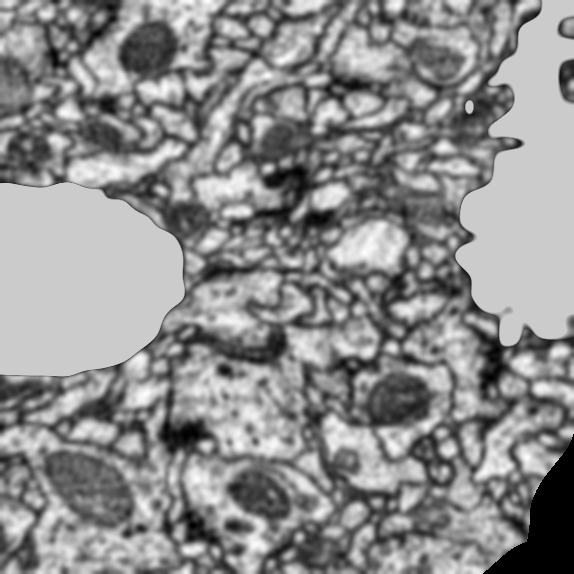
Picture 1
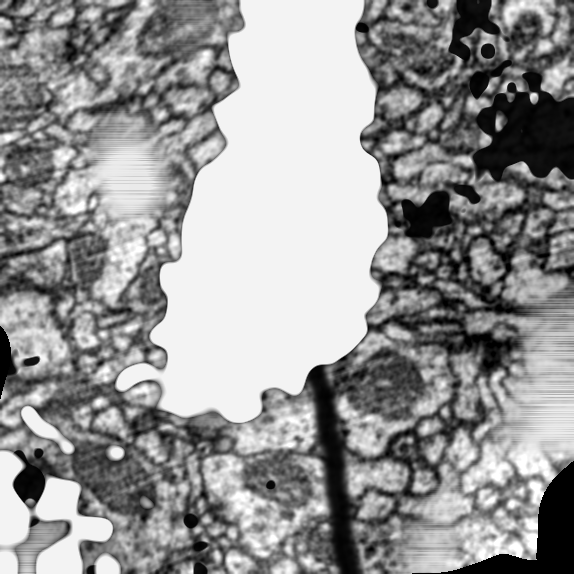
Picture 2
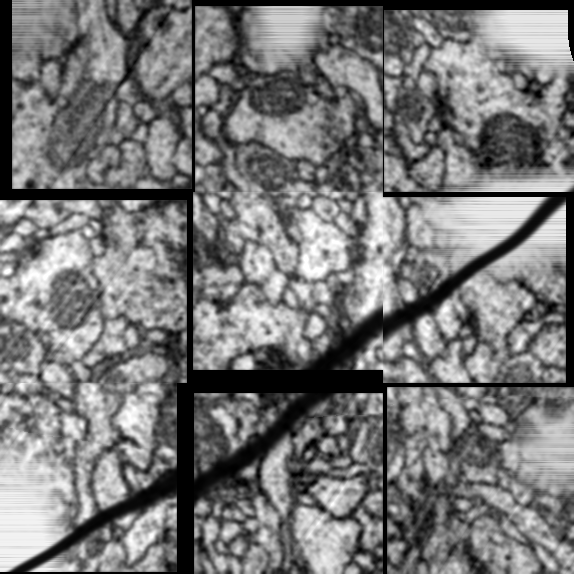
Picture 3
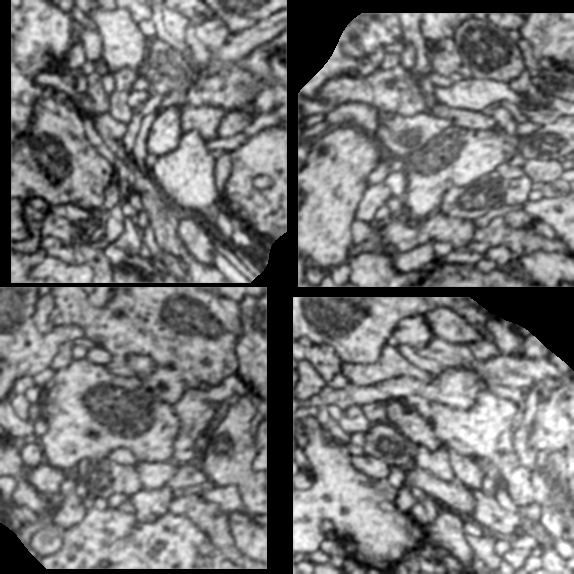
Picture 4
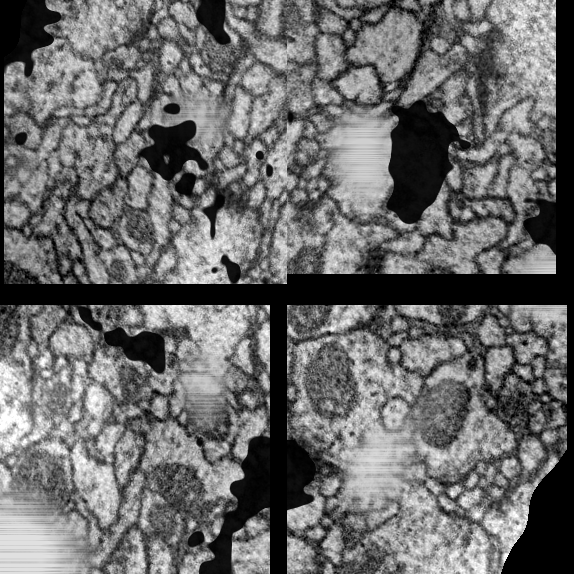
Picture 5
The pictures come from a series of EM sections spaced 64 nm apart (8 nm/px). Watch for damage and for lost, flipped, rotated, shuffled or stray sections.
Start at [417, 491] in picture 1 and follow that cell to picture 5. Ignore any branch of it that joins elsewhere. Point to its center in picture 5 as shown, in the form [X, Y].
[490, 260]

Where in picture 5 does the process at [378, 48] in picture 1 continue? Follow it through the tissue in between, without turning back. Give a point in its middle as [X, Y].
[89, 151]

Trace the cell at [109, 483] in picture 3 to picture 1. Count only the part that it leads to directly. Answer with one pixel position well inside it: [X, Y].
[460, 491]

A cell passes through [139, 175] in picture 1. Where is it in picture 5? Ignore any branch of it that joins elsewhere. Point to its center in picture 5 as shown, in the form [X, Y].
[98, 482]

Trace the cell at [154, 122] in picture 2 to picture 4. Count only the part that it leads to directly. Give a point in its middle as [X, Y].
[552, 108]

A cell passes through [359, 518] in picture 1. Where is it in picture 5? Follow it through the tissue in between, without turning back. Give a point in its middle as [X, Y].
[498, 360]

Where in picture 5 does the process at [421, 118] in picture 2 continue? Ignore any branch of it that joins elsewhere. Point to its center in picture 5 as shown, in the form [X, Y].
[190, 85]

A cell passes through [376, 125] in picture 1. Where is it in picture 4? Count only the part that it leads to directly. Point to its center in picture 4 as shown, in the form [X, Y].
[455, 497]

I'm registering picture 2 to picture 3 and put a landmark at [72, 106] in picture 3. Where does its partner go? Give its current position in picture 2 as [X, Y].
[94, 481]

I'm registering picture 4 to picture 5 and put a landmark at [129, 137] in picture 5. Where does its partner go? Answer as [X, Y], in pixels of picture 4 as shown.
[484, 472]

